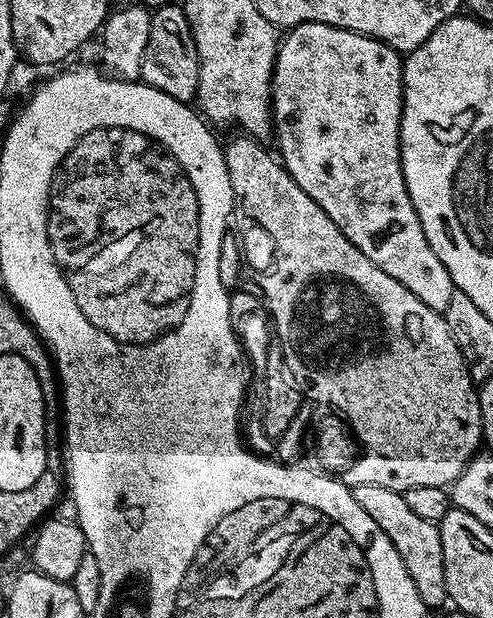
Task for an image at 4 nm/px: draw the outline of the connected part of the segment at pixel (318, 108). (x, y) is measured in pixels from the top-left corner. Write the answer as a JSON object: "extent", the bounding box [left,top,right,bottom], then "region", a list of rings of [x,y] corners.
{"extent":[271,22,457,314],"region":[[[321,22],[297,24],[288,32],[291,33],[288,36],[286,33],[279,41],[279,53],[275,55],[275,69],[271,75],[273,140],[279,143],[278,159],[293,178],[293,182],[297,182],[297,186],[301,186],[301,190],[305,190],[305,194],[309,194],[309,198],[313,198],[313,202],[317,202],[317,206],[321,206],[321,210],[325,210],[325,214],[329,214],[329,218],[333,218],[333,222],[339,227],[341,234],[345,234],[345,238],[349,238],[349,242],[353,242],[353,246],[357,246],[357,250],[361,250],[361,254],[365,254],[365,258],[369,258],[369,262],[381,266],[381,270],[385,270],[385,274],[389,274],[389,278],[397,278],[397,282],[401,282],[401,286],[405,286],[405,290],[417,294],[417,298],[421,298],[421,302],[425,302],[425,306],[442,314],[449,306],[449,298],[453,298],[457,289],[455,283],[449,278],[449,270],[445,270],[441,258],[437,258],[437,254],[433,254],[433,246],[429,246],[429,242],[425,238],[425,230],[421,230],[417,210],[413,210],[413,202],[407,193],[399,157],[404,57],[385,42],[375,40],[372,36],[362,36],[356,32]]]}

